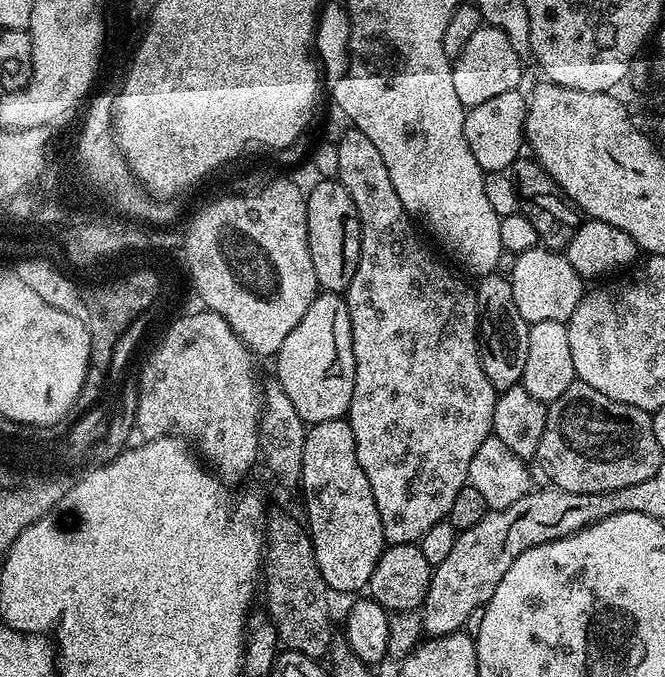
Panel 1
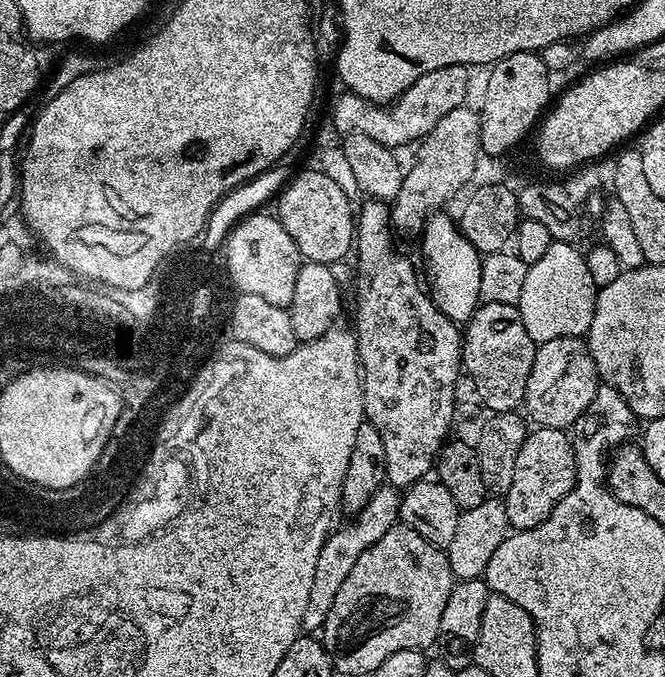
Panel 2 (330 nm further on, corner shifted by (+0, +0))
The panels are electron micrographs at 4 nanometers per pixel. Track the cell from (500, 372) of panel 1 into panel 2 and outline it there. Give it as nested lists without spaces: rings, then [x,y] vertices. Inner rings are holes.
[[[499,302],[481,303],[467,324],[462,328],[462,368],[472,379],[480,400],[489,413],[516,412],[524,403],[526,382],[530,378],[530,366],[534,366],[538,344],[531,340],[522,324],[522,314],[517,306],[503,305]]]

